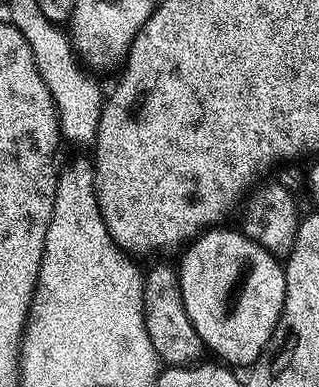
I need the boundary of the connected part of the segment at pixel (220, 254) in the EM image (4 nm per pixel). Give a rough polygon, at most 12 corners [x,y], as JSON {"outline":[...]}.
{"outline":[[227,226],[178,262],[182,305],[233,369],[266,349],[286,297],[277,256]]}

